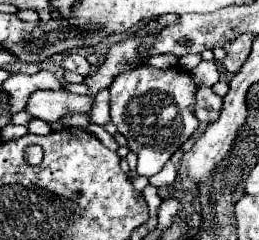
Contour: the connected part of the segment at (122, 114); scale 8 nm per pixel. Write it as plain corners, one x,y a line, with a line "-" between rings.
148,64
132,68
116,76
110,86
110,116
118,132
128,140
130,150
138,154
136,172
140,176
154,176
170,160
170,156
190,138
198,128
194,116
194,92
196,84
186,70
172,66
166,70
152,68

